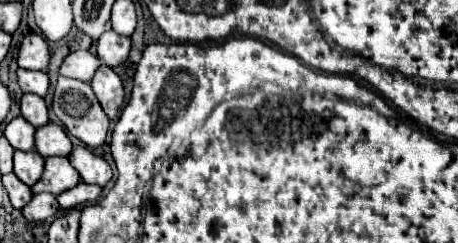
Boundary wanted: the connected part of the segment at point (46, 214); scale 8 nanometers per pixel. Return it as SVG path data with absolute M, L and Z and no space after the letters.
M51 193L33 195L33 199L21 209L21 213L27 221L45 221L45 219L57 215L57 211L59 211L57 199Z

